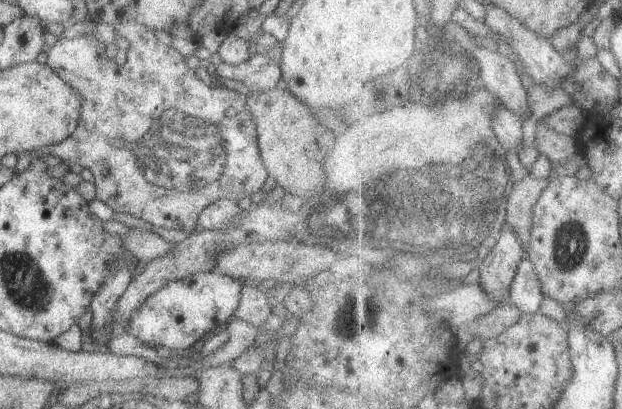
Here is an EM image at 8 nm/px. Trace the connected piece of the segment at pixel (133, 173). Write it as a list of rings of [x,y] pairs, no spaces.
[[[135,23],[115,24],[113,26],[115,27],[115,35],[124,37],[130,43],[129,50],[126,51],[127,62],[123,66],[117,65],[114,59],[109,59],[106,56],[105,45],[99,43],[91,34],[77,36],[73,39],[58,37],[54,45],[46,52],[46,65],[51,67],[55,74],[61,77],[67,85],[80,93],[82,113],[77,130],[72,135],[69,135],[68,139],[56,145],[46,146],[40,151],[31,152],[32,157],[39,157],[40,153],[51,154],[62,159],[64,163],[76,164],[91,170],[95,182],[95,198],[111,208],[113,212],[129,214],[135,218],[143,219],[143,221],[147,222],[148,226],[187,233],[193,232],[197,228],[198,216],[206,206],[222,198],[239,202],[241,199],[245,199],[245,197],[251,198],[253,194],[263,187],[263,183],[265,183],[269,175],[260,157],[255,120],[246,109],[246,97],[227,88],[211,89],[211,87],[207,87],[201,79],[197,78],[195,70],[188,67],[185,57],[175,48],[156,40],[156,35],[152,30],[140,27],[139,24]]]

